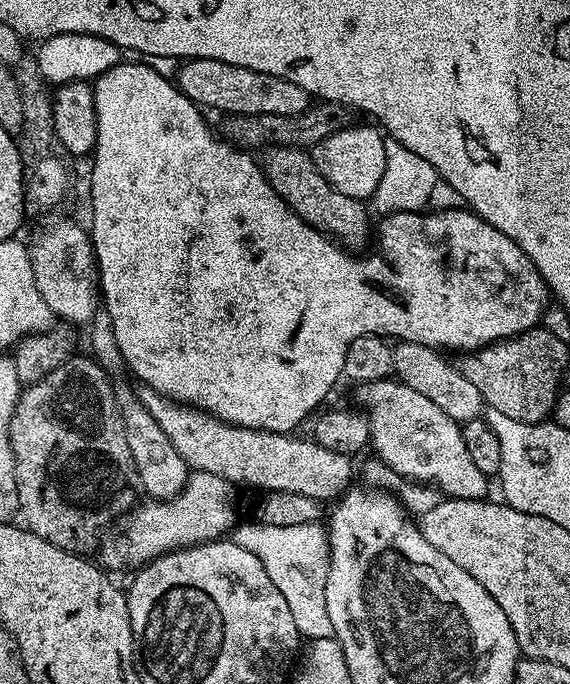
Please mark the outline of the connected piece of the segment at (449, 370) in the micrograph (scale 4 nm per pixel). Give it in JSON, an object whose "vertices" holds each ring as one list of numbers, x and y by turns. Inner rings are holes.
{"vertices":[[409,340,397,343,392,349,395,379,410,386,410,390,418,390,418,394,430,398,434,406,442,409,442,414,450,414,450,418,457,422,477,419,485,407,482,394,478,394,478,389,466,379,466,374,462,374,459,367,453,361,451,364,444,356,447,355,441,354,437,349,427,348]]}

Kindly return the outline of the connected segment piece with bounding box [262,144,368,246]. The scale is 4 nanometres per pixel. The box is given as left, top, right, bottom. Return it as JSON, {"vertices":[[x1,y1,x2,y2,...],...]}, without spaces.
{"vertices":[[271,145,263,149,262,167,268,187,276,191,287,202,288,208,312,228,329,238,335,238,344,246,352,246,348,244,356,244,367,238,368,212,364,209,365,205,334,190,334,186,330,186,330,182,326,182,326,178,318,170,315,159,305,149]]}

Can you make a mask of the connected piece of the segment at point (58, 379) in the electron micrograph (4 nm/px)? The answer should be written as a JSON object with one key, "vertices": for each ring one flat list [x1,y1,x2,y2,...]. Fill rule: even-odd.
{"vertices":[[73,354,58,365,54,370,50,370,50,374,46,374,36,384,29,384,21,391,17,402,16,409,12,412,12,417,8,423,8,437,10,438,10,446,14,454,14,462,16,463,16,485,18,486,18,509,19,515,24,515,23,523,34,534,38,534,38,538,46,538,46,542,54,542,54,546,64,548,68,552,77,554,88,554,88,551,96,544,96,535,107,526,111,520,119,521,121,517,132,511,137,503,138,485,140,483,140,475,134,466,134,458,130,454,130,445,126,443,126,430,122,422,122,414,120,408,116,404,116,394,114,384,109,373,105,372,91,355]]}

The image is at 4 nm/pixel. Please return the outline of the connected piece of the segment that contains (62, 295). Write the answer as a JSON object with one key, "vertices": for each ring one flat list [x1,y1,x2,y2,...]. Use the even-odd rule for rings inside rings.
{"vertices":[[60,220,37,238,30,255,36,289,50,306,53,317,61,316,72,326,87,325,98,311,98,269,89,233,68,220]]}

